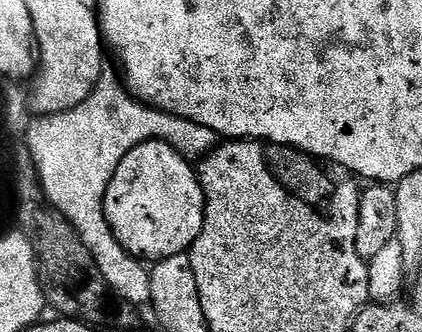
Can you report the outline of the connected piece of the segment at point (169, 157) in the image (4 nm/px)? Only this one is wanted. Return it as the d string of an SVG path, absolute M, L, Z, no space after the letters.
M165 142L138 144L133 150L126 152L126 156L122 156L122 164L118 164L118 172L114 172L106 188L104 215L113 236L118 240L118 244L122 244L127 254L133 254L134 257L152 264L162 258L188 254L194 240L198 240L204 223L204 193L193 163L187 162Z

